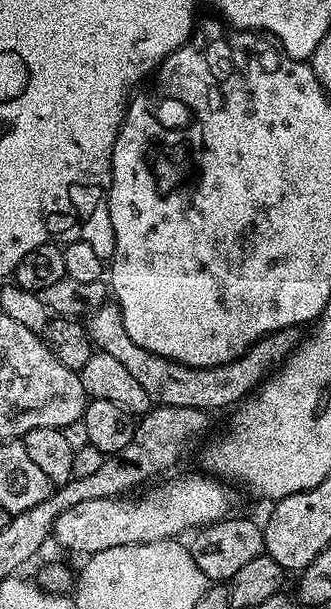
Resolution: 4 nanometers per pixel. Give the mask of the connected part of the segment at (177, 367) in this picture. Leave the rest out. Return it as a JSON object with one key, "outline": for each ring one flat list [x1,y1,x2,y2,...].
{"outline":[[107,301,99,311,89,316,88,330,90,342,95,348,106,351,108,357,116,357,116,361,121,361,127,367,128,373,132,373,132,377,140,381,144,393,148,393,155,404,163,407,191,407,207,413,214,413,217,407,230,409,241,403,247,395,262,386,263,379,286,362,286,356,300,342,297,330,275,331,273,335,265,335,232,361,221,363,218,367,200,368,173,363,171,359,165,359,162,355,136,345,136,341,128,337,120,309,113,301]]}

